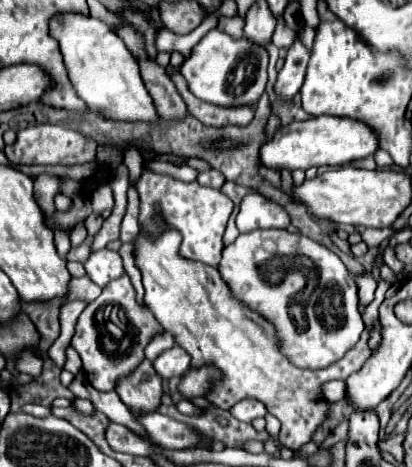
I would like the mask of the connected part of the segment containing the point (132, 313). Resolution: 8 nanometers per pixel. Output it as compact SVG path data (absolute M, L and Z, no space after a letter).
M124 273L122 277L110 281L102 295L88 303L88 307L82 311L76 323L76 333L72 337L72 347L82 359L82 369L90 385L98 391L114 391L116 383L146 359L144 347L148 345L148 339L164 333L164 327L154 319L150 309L146 305L140 305L136 301L136 291L130 283L130 277Z

